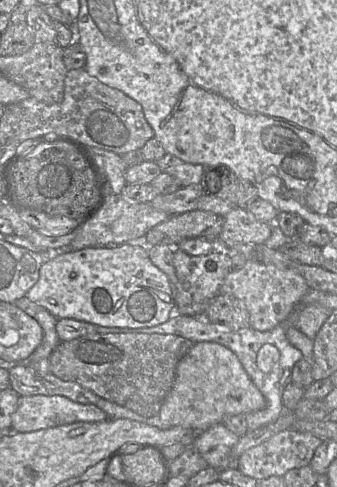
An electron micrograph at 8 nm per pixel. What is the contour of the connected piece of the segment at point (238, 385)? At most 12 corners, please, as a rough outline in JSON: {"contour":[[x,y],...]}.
{"contour":[[195,343],[158,417],[204,431],[266,407],[237,356]]}

